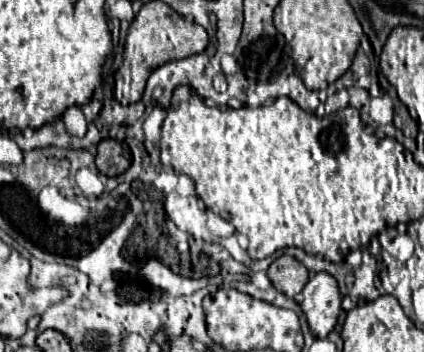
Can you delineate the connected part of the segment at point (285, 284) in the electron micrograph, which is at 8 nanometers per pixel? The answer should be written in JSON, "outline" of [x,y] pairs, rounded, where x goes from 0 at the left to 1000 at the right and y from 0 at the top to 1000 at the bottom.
{"outline":[[[677,722],[644,739],[644,750],[630,767],[630,784],[634,784],[639,807],[682,847],[705,835],[729,795],[724,761],[705,739],[696,739],[691,727],[677,727]]]}

